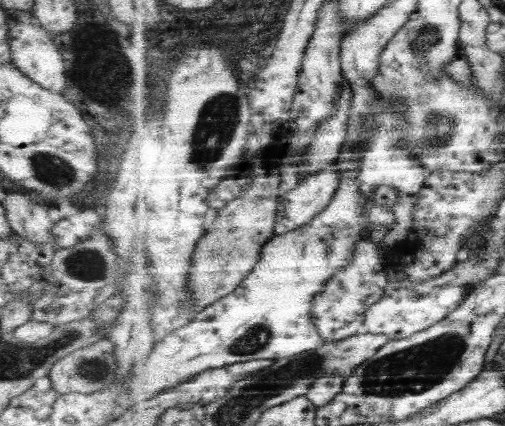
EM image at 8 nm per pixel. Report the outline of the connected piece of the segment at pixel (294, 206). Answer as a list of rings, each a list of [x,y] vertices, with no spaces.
[[[337,164],[303,180],[297,189],[283,195],[275,236],[287,235],[310,224],[325,211],[340,191],[341,171]]]

